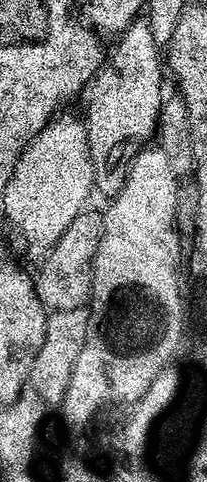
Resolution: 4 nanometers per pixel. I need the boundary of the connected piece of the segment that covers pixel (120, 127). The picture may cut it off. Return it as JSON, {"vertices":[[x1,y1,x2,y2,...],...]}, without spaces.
{"vertices":[[138,19,120,34,117,47,108,54,107,63,98,69,96,77,89,82,87,94,89,102,85,105,83,120,89,140,89,161,93,165,93,184,96,192,114,195,124,185,129,163,141,149,154,140,157,120,161,114,161,69,163,73,163,53,155,47,155,35,151,35,148,20]]}

